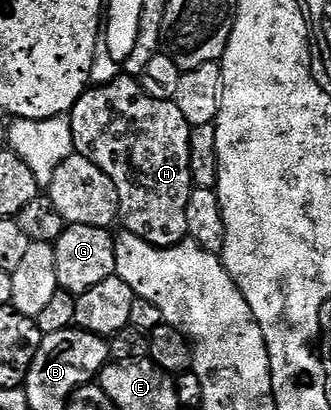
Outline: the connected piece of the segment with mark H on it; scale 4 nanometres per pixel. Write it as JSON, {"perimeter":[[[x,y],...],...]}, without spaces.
{"perimeter":[[[122,73],[107,84],[88,86],[80,99],[73,105],[73,109],[69,112],[69,118],[71,120],[71,128],[73,129],[74,154],[93,161],[93,165],[97,165],[97,169],[101,169],[107,174],[109,181],[113,181],[113,185],[117,189],[117,197],[119,198],[119,219],[121,223],[128,227],[128,232],[131,235],[136,235],[145,241],[149,241],[154,247],[172,247],[184,242],[188,238],[185,209],[189,205],[189,197],[193,190],[191,166],[189,165],[189,141],[191,140],[192,126],[185,121],[185,116],[181,114],[181,109],[177,109],[174,101],[151,97],[143,88],[142,82],[138,78]]]}

